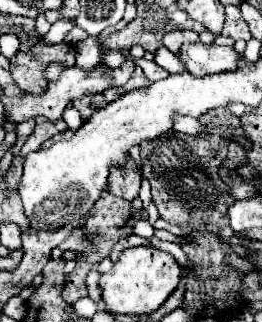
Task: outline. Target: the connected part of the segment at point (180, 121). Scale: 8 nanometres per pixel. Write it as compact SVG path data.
M174 115L174 131L180 133L202 133L198 119L194 117L184 117L184 115Z

